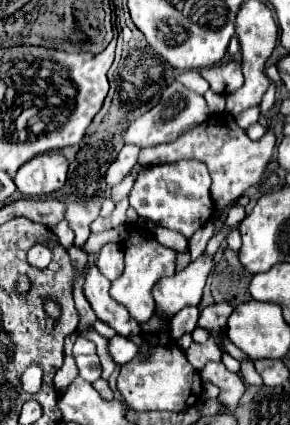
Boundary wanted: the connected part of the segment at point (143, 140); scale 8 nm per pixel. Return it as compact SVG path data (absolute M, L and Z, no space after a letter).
M172 82L172 84L164 90L160 102L158 102L150 112L146 112L144 116L136 118L136 120L130 124L130 128L126 130L126 136L124 136L124 138L126 138L126 144L140 144L142 148L146 148L146 146L156 146L156 144L166 144L166 142L176 140L176 138L178 138L180 134L184 134L186 130L190 130L190 128L202 124L208 116L210 116L210 110L208 110L208 106L206 106L206 100L204 100L200 94L188 90L188 88L182 86L180 82Z

